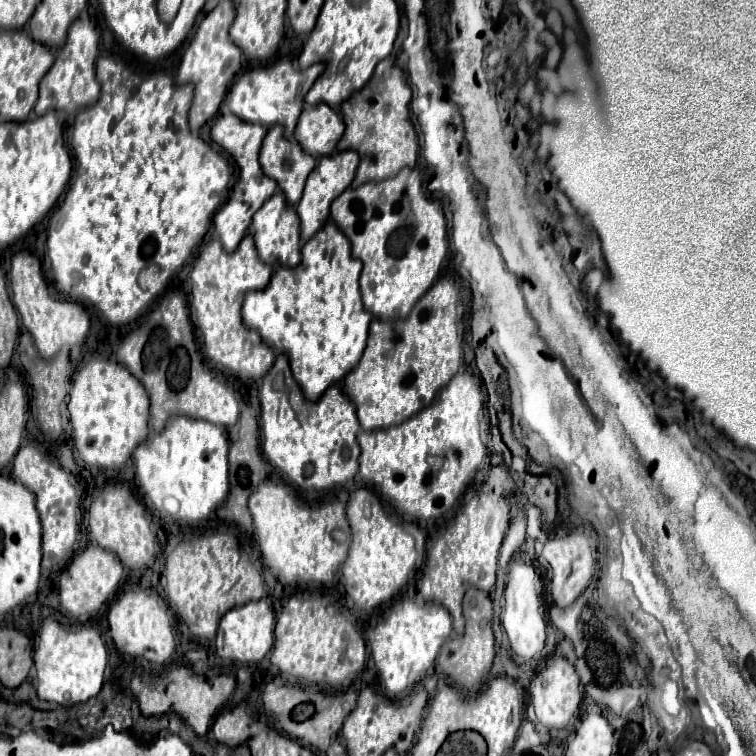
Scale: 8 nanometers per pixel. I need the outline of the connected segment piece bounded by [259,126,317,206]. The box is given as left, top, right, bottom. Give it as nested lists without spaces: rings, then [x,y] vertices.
[[[279,126],[269,128],[263,140],[263,148],[259,152],[259,162],[265,176],[277,182],[277,186],[287,198],[287,204],[291,206],[299,202],[299,196],[305,188],[305,180],[317,164],[315,158],[305,154],[299,144],[285,140],[283,128]]]

